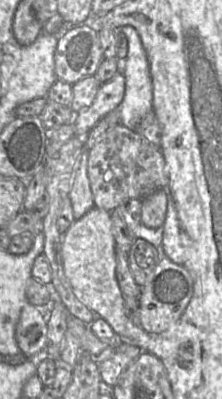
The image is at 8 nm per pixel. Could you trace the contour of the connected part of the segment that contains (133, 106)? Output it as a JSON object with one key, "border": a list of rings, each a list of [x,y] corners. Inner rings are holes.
{"border":[[[130,26],[120,28],[128,40],[128,55],[121,61],[120,71],[126,80],[125,96],[116,109],[120,123],[134,130],[143,117],[153,109],[153,87],[149,61],[137,30]]]}

